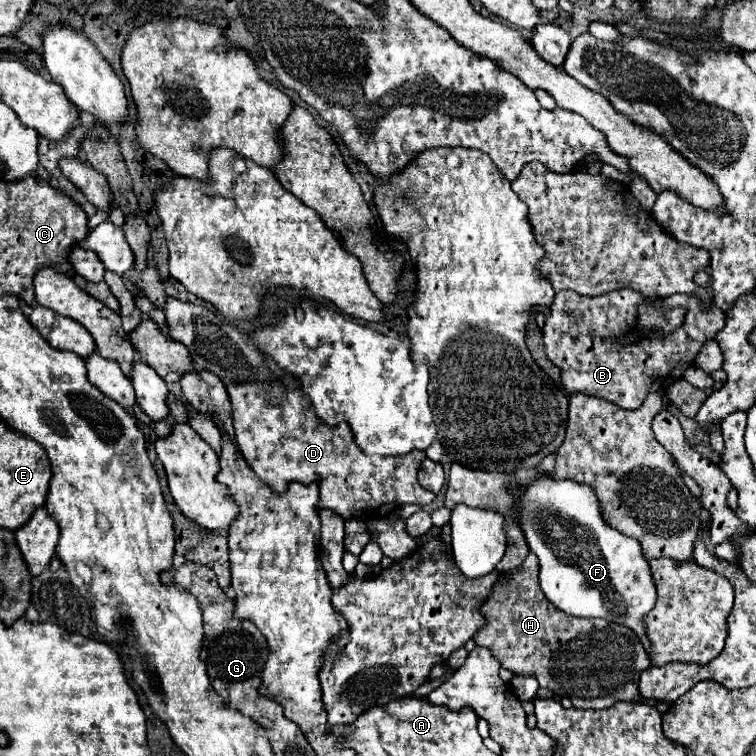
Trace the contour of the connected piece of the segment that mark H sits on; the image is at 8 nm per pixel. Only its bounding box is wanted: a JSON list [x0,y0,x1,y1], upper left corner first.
[474,553,650,709]

